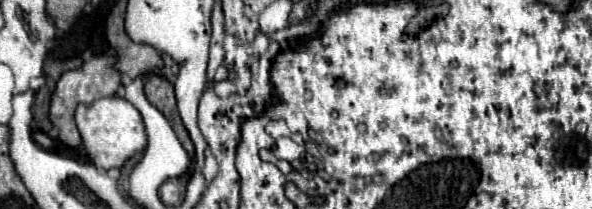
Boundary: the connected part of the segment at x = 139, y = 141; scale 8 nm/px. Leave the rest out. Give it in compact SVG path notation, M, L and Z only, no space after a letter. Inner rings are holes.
M107 96L91 104L79 104L75 112L75 122L81 132L87 156L97 168L121 168L125 160L129 160L133 154L141 152L147 146L145 126L139 110L119 96Z

